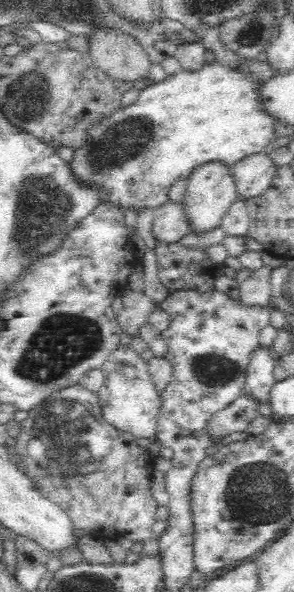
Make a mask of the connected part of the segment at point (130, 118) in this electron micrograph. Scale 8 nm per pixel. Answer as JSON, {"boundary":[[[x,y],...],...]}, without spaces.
{"boundary":[[[264,61],[264,63],[249,62],[250,67],[248,68],[250,68],[250,75],[248,75],[248,77],[234,73],[218,65],[216,62],[213,62],[207,64],[200,72],[192,73],[190,71],[181,70],[180,73],[176,73],[176,75],[164,76],[162,81],[149,82],[144,89],[139,89],[138,97],[134,99],[133,103],[118,106],[91,121],[85,131],[85,141],[78,145],[78,147],[71,148],[73,149],[72,157],[70,157],[70,161],[65,161],[66,168],[70,171],[72,182],[76,182],[78,186],[89,189],[90,192],[94,192],[96,202],[98,202],[100,206],[110,206],[110,208],[114,208],[122,212],[122,214],[128,213],[128,211],[134,211],[134,213],[138,214],[142,212],[154,212],[164,205],[167,205],[169,194],[171,193],[170,189],[172,189],[174,185],[190,179],[199,168],[218,164],[218,166],[222,166],[222,168],[228,170],[234,165],[237,165],[240,161],[254,156],[255,153],[265,152],[269,144],[275,139],[273,134],[274,127],[273,123],[271,123],[271,121],[259,111],[259,107],[257,107],[257,101],[255,101],[255,81],[258,78],[276,74],[275,71],[271,71],[265,63],[266,61]]]}

